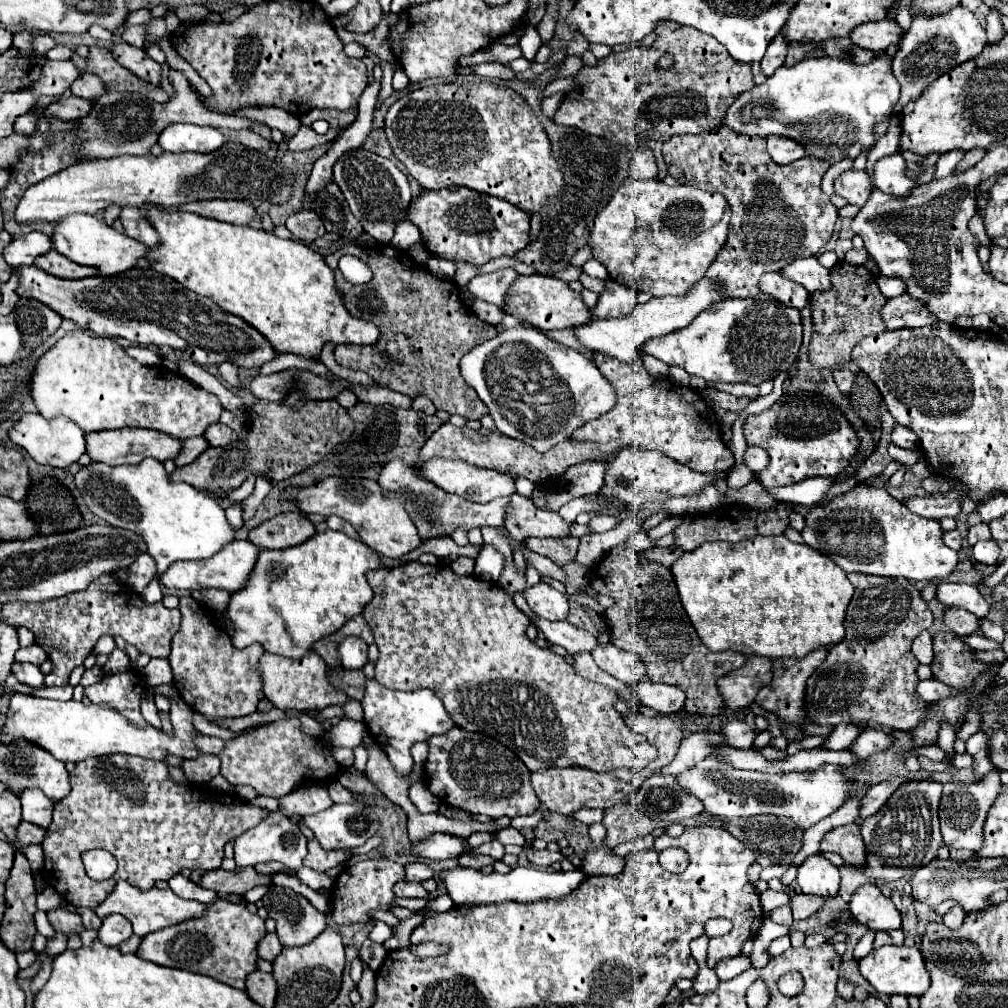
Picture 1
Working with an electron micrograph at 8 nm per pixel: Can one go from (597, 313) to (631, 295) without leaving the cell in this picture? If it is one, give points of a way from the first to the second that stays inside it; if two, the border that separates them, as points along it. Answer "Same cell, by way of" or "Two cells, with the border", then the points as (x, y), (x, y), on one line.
Same cell, by way of (614, 300)

